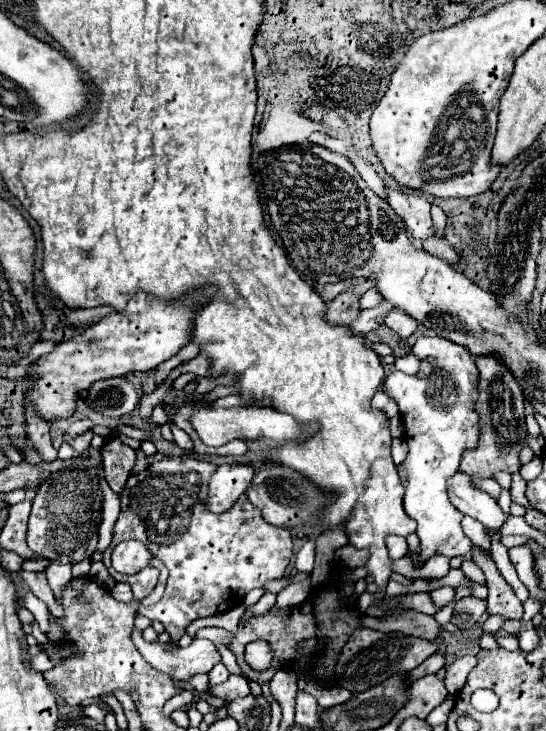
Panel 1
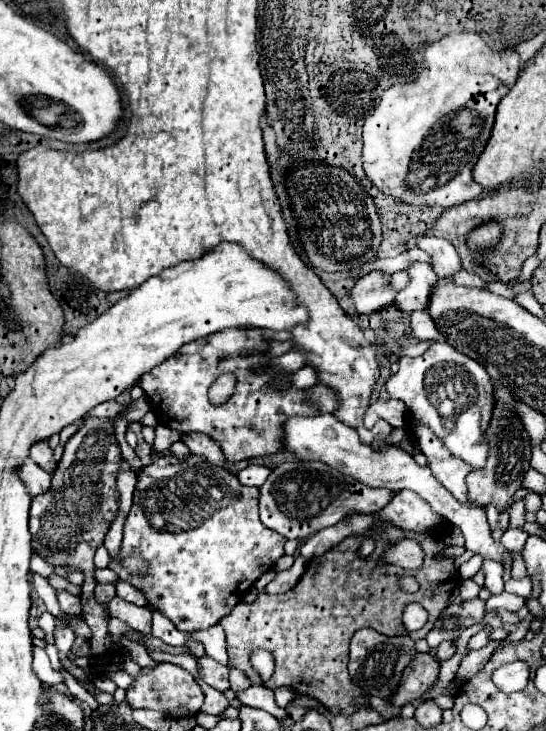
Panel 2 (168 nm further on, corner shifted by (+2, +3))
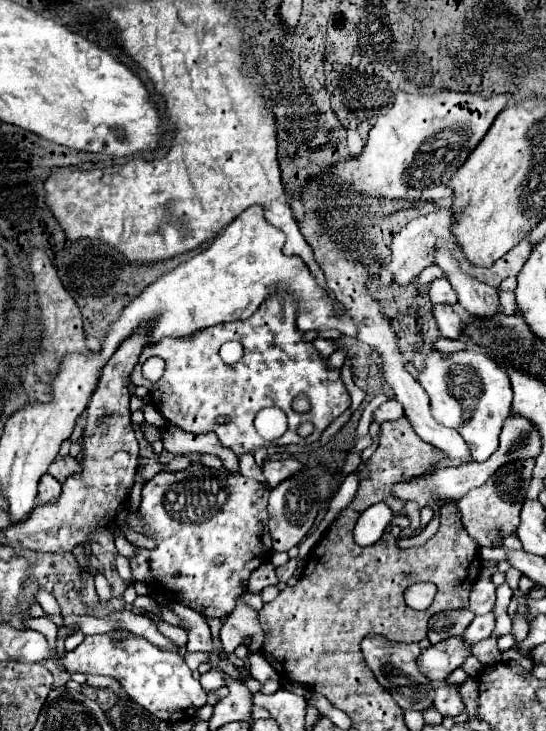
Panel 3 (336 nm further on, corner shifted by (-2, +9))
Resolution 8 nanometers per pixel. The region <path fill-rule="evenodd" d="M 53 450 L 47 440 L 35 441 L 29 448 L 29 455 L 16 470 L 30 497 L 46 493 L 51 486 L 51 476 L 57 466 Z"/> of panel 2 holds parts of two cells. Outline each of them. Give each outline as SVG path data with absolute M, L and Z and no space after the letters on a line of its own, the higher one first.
M41 440L35 441L35 444L31 444L28 456L36 465L42 467L46 473L52 474L57 466L53 455L53 450L49 447L47 440Z
M29 456L16 470L16 475L22 480L23 486L27 489L27 494L32 498L39 496L40 493L46 493L51 486L52 474L46 473Z

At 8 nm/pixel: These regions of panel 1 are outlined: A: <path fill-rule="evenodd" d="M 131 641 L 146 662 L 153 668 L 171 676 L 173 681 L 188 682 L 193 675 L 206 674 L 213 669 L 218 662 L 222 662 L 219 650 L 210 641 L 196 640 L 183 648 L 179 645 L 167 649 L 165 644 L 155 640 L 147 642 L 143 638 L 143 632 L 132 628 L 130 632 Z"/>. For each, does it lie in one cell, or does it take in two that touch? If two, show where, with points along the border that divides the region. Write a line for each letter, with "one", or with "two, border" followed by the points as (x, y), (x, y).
A: one

